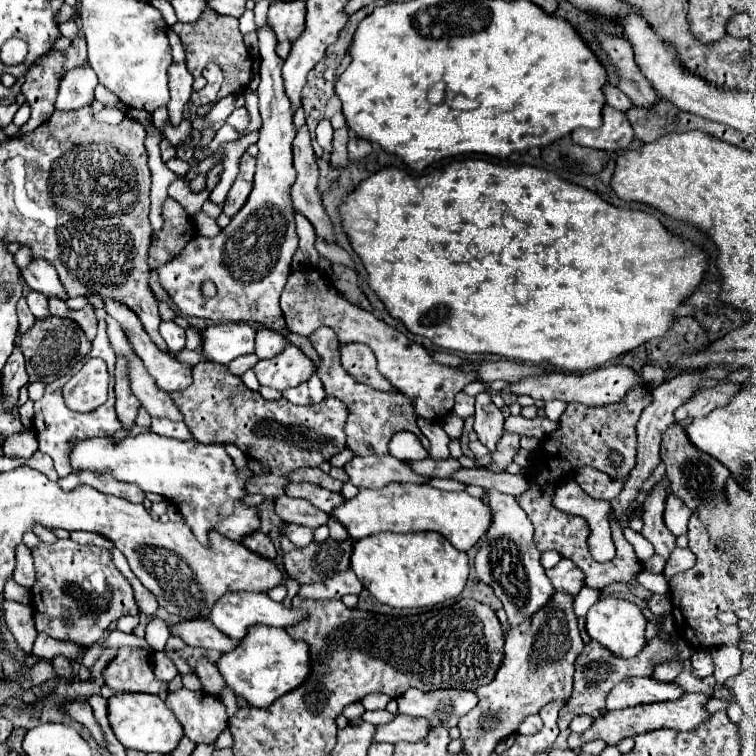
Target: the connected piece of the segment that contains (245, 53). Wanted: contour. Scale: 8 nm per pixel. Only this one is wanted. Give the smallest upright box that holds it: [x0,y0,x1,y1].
[172,7,252,99]

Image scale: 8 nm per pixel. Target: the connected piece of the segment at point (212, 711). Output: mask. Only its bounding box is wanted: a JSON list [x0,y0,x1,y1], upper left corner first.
[166,687,228,743]

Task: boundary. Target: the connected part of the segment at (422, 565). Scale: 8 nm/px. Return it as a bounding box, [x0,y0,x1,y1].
[350,533,468,607]

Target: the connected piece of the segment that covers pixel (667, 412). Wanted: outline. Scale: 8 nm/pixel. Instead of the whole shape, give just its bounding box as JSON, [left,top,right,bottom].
[610,369,730,523]

